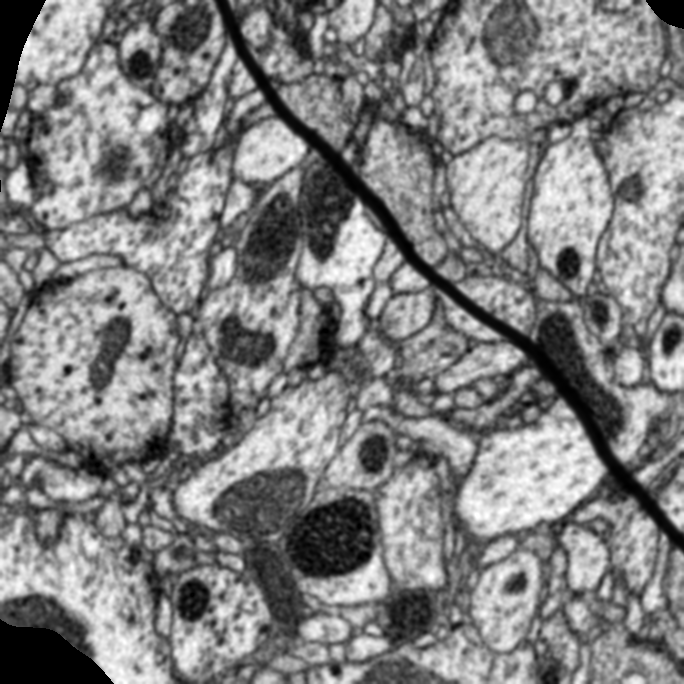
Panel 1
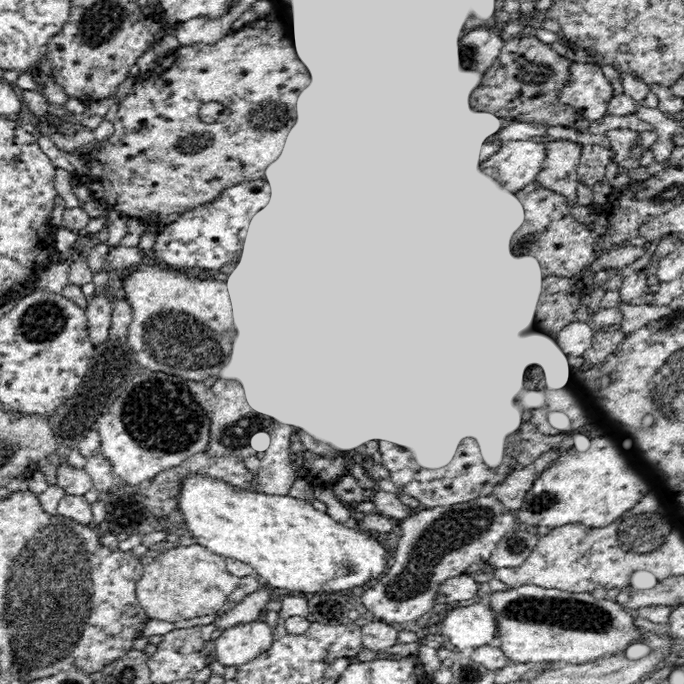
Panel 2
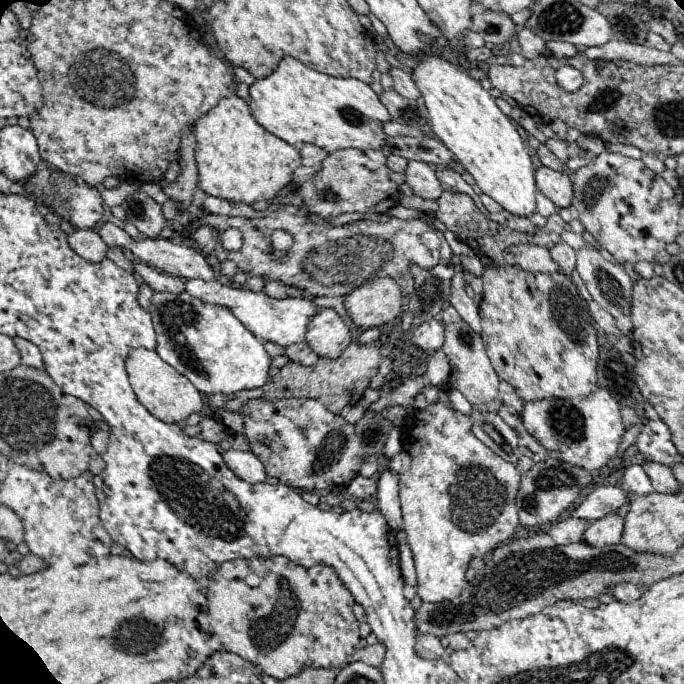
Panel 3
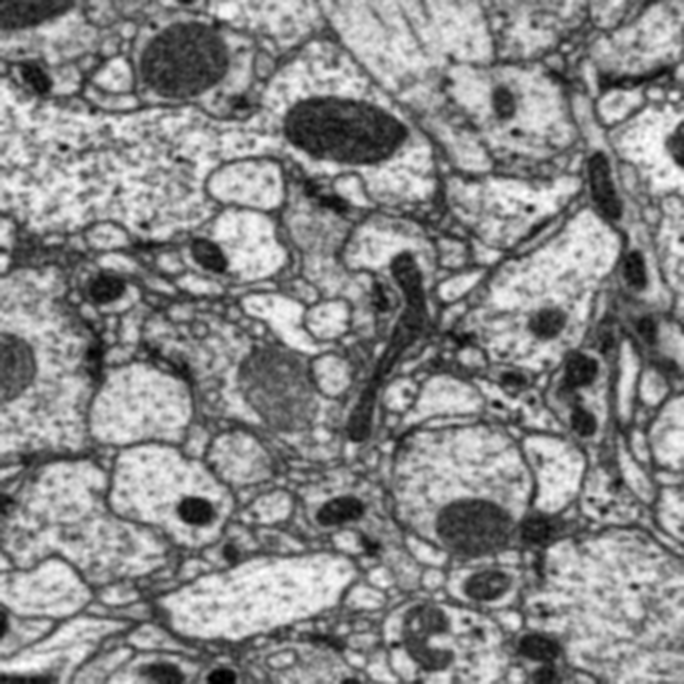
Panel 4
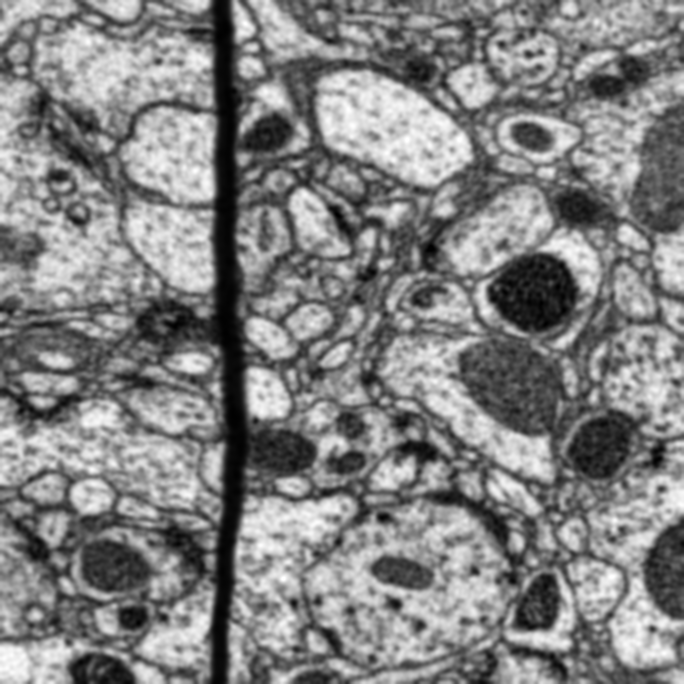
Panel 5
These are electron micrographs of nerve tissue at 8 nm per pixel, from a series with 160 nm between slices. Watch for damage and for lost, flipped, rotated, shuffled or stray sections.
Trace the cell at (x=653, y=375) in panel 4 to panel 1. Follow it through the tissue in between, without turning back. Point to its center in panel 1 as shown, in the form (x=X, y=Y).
(x=324, y=628)

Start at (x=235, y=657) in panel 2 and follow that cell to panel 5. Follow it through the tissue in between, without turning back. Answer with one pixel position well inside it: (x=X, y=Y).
(x=475, y=86)

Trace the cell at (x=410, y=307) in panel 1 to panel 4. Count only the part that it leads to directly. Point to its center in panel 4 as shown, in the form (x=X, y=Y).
(x=333, y=375)

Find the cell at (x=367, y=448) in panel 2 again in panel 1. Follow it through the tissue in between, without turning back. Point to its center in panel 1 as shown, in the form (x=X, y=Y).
(x=432, y=350)

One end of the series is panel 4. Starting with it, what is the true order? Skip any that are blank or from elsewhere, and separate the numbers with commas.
4, 3, 5, 1, 2

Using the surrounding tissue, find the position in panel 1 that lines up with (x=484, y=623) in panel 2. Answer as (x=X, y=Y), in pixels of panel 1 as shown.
(x=672, y=368)

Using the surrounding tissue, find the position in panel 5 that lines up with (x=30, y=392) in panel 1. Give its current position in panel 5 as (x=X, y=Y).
(x=468, y=631)

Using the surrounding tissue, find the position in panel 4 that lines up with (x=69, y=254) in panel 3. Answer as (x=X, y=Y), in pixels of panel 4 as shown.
(x=87, y=213)

